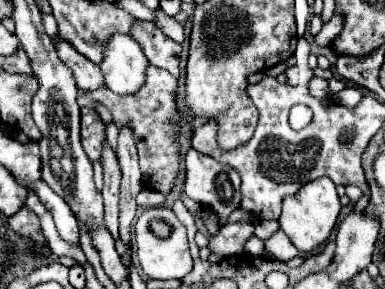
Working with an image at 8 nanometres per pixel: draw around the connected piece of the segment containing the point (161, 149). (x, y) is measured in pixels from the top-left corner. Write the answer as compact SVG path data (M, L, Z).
M148 65L146 69L146 83L132 95L116 95L110 89L102 87L98 91L92 91L88 95L78 95L78 105L80 107L94 107L94 101L100 101L108 107L108 111L114 117L114 123L118 127L130 123L134 127L136 135L136 147L138 147L138 157L142 163L142 173L144 173L144 185L170 193L174 179L178 175L180 163L178 163L178 139L176 139L176 123L178 115L174 109L174 91L176 91L176 77L170 75L166 69Z

